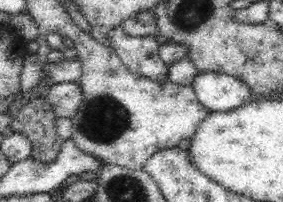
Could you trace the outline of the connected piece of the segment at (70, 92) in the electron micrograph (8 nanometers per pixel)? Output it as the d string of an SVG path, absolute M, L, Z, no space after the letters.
M78 81L54 84L46 96L46 102L53 106L58 117L73 118L83 101L83 91Z

